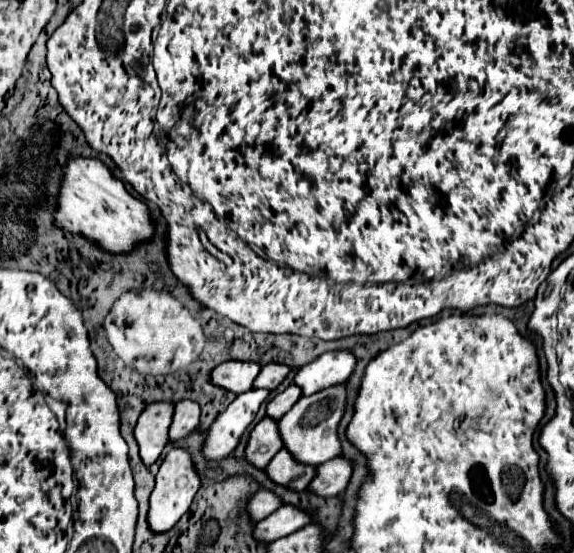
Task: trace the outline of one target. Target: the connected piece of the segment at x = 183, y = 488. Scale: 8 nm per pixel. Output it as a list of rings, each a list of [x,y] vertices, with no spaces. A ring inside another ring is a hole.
[[[173,447],[169,455],[165,457],[163,465],[159,467],[157,481],[153,487],[153,493],[149,497],[149,513],[147,513],[147,523],[153,533],[165,533],[175,527],[175,523],[189,511],[189,505],[199,489],[199,475],[191,463],[191,457],[185,449]]]

